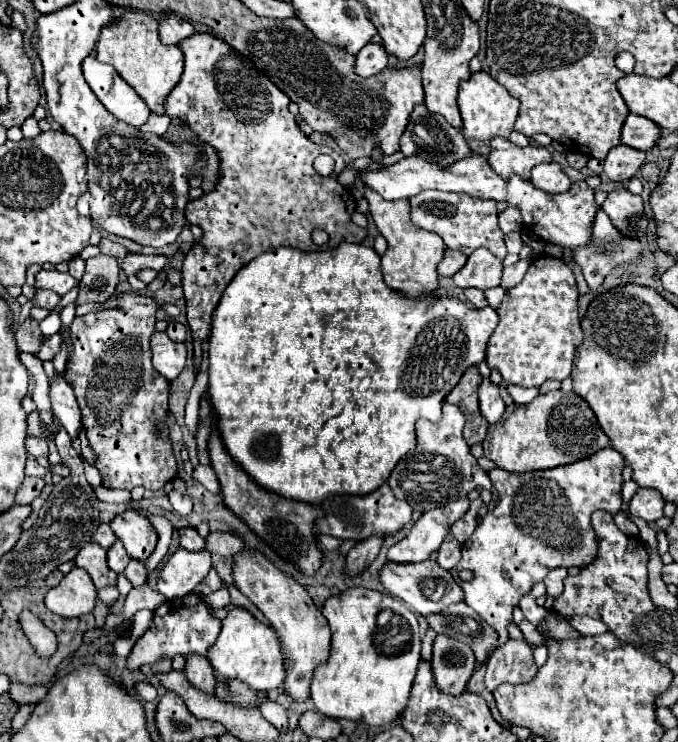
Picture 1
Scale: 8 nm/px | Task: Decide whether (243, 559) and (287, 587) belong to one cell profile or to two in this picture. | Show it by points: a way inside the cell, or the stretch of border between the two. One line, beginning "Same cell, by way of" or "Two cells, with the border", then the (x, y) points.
Same cell, by way of (264, 578)

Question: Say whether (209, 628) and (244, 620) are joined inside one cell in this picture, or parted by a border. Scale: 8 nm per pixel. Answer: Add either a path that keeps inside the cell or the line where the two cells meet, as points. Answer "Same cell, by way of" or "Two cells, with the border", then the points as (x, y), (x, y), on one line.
Two cells, with the border (206, 657), (212, 645), (217, 641), (219, 632), (221, 632), (221, 619)

